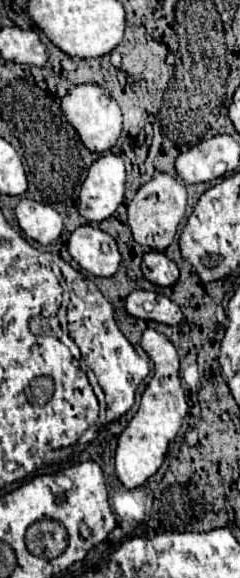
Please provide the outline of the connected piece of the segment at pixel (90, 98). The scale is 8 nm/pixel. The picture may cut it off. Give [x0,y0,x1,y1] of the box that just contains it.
[60,84,122,154]

